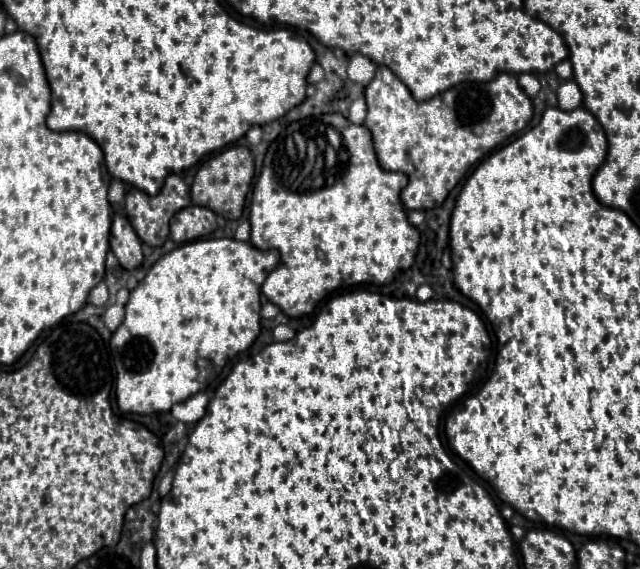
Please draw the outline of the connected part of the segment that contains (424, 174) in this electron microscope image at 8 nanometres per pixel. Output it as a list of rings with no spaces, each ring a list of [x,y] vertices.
[[[380,65],[370,85],[366,85],[366,103],[368,115],[364,127],[372,133],[378,163],[382,169],[402,171],[408,177],[400,201],[404,209],[420,211],[446,205],[448,199],[454,201],[454,205],[450,203],[452,211],[465,183],[464,176],[469,176],[464,173],[470,167],[475,168],[474,163],[502,145],[510,135],[522,131],[532,119],[532,101],[510,73],[500,73],[490,83],[460,83],[418,103],[408,87],[388,67]]]

